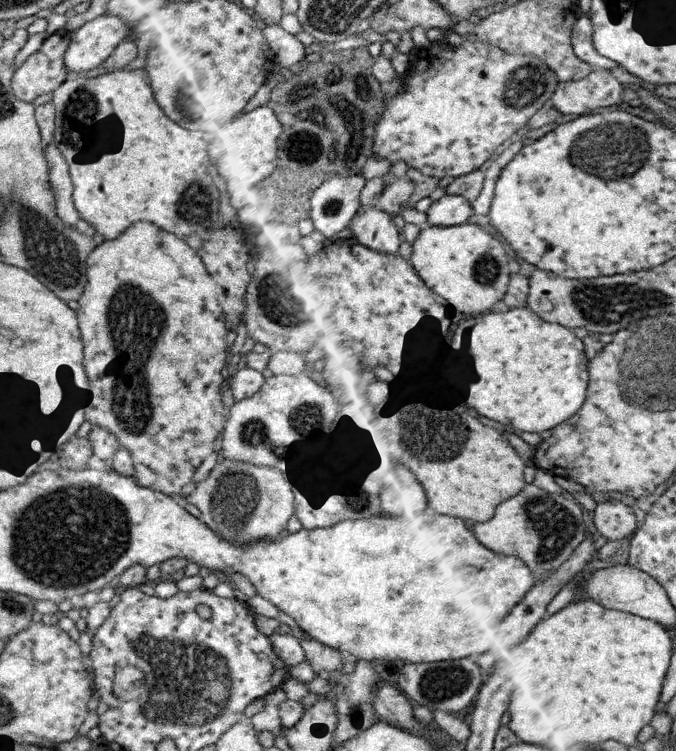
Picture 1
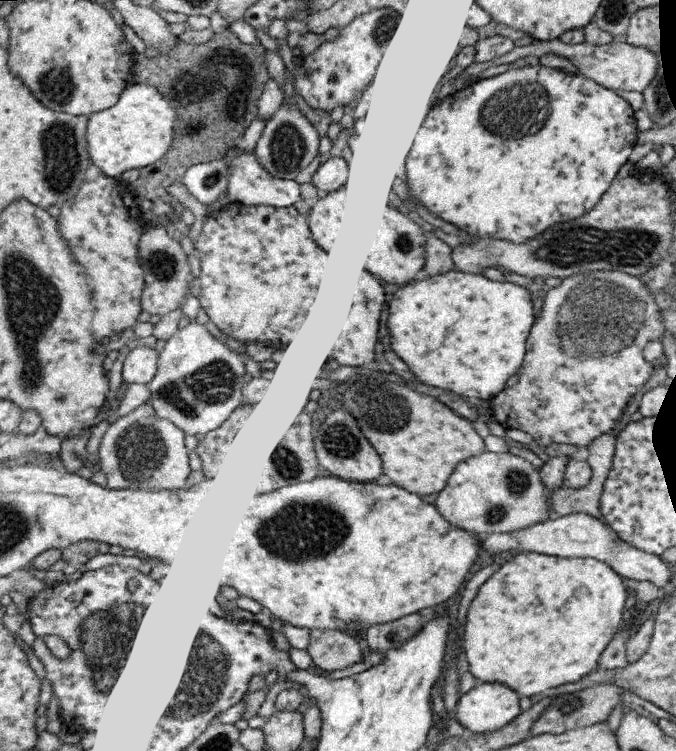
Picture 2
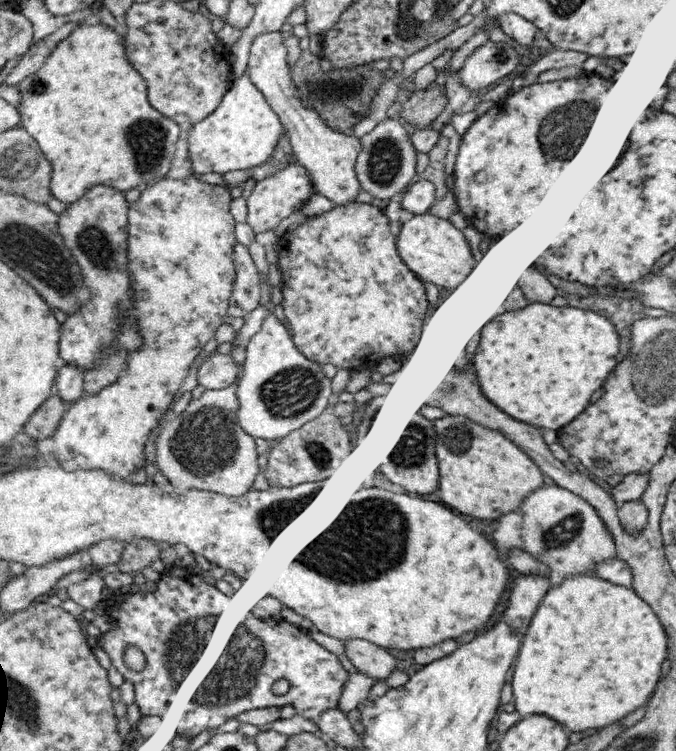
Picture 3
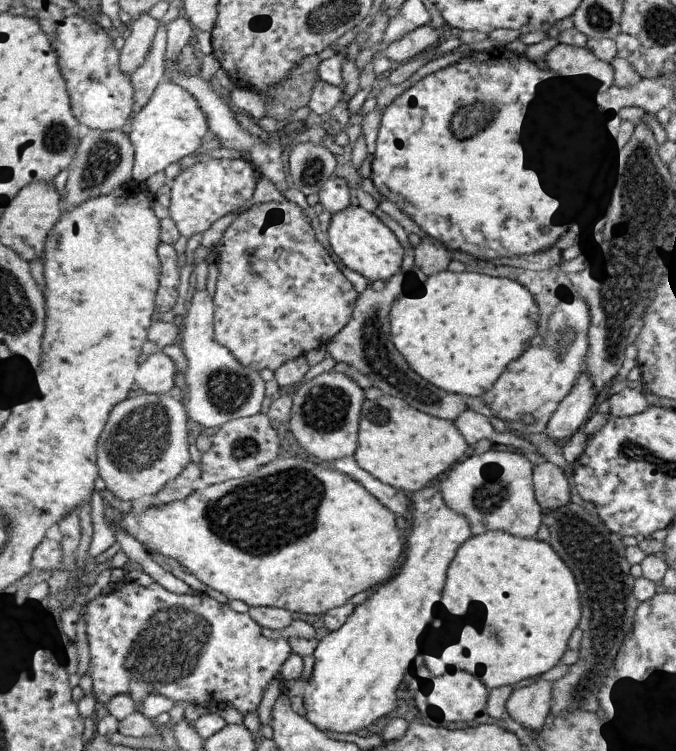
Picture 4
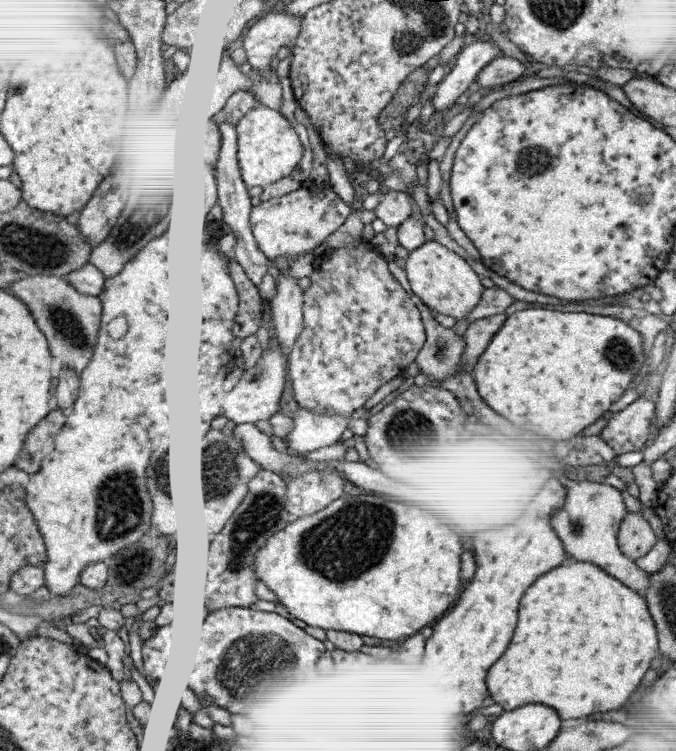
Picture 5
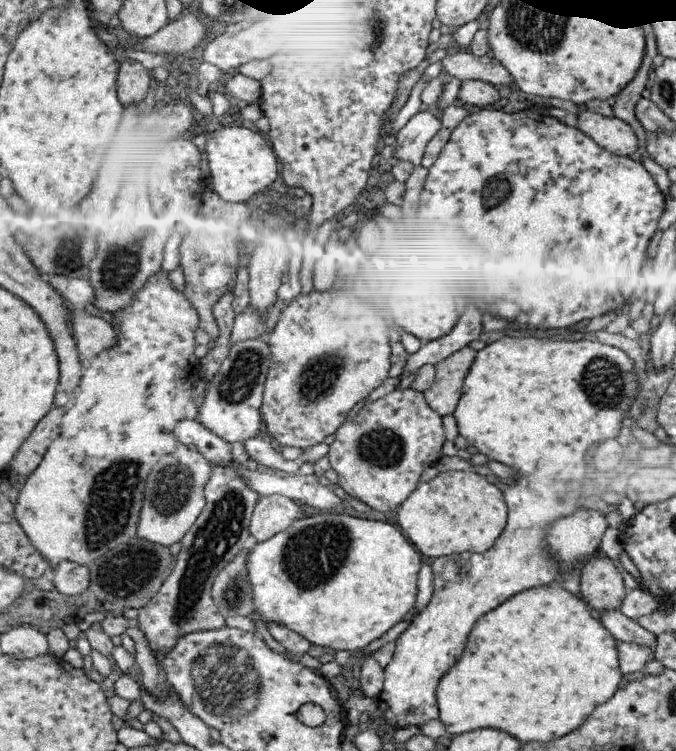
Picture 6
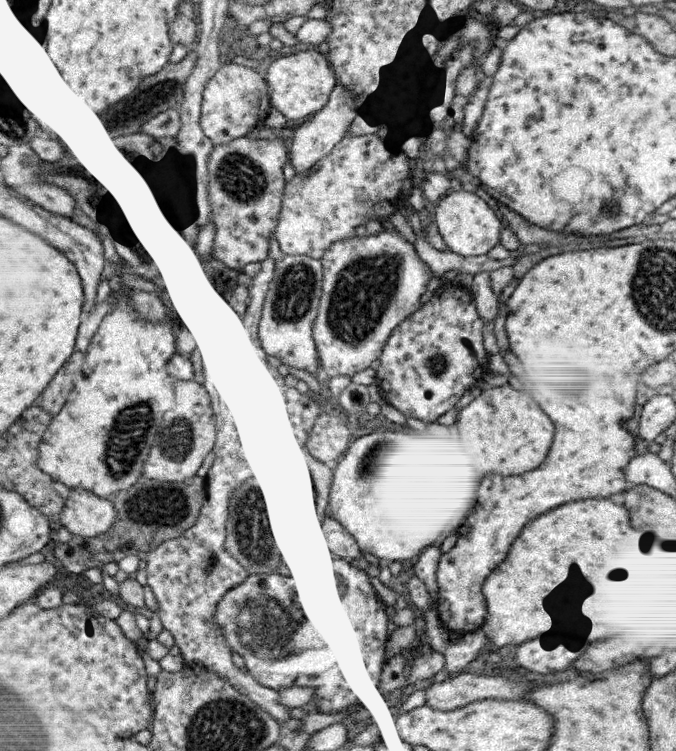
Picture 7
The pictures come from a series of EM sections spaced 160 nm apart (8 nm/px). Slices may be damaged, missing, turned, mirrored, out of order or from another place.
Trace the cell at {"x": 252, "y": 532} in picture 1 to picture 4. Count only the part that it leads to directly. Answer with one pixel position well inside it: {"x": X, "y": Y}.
{"x": 144, "y": 443}

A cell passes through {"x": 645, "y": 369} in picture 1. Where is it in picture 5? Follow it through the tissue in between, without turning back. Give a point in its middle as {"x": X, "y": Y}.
{"x": 627, "y": 430}

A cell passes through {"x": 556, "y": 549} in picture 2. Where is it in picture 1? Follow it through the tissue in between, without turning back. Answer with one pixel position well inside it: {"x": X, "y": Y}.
{"x": 621, "y": 589}

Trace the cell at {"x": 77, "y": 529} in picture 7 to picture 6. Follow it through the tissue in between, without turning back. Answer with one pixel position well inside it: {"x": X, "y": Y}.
{"x": 69, "y": 579}

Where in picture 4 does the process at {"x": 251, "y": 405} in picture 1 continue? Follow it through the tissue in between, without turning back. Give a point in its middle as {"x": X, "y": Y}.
{"x": 219, "y": 389}

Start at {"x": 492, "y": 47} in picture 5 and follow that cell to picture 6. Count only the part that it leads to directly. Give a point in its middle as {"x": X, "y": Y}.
{"x": 409, "y": 140}

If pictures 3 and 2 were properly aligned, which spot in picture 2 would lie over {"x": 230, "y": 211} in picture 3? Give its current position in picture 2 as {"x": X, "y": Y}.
{"x": 144, "y": 210}

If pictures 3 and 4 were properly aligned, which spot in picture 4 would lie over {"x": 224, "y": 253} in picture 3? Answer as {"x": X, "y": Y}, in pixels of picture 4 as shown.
{"x": 149, "y": 250}

